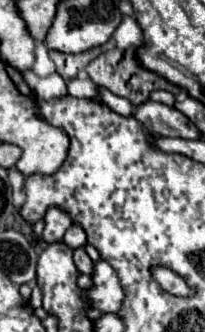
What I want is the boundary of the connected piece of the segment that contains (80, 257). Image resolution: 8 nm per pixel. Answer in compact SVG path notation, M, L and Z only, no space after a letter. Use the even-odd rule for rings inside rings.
M76 248L76 250L74 250L74 264L76 264L76 268L78 268L82 274L92 274L92 270L90 270L92 260L90 260L90 256L84 252L84 248Z

